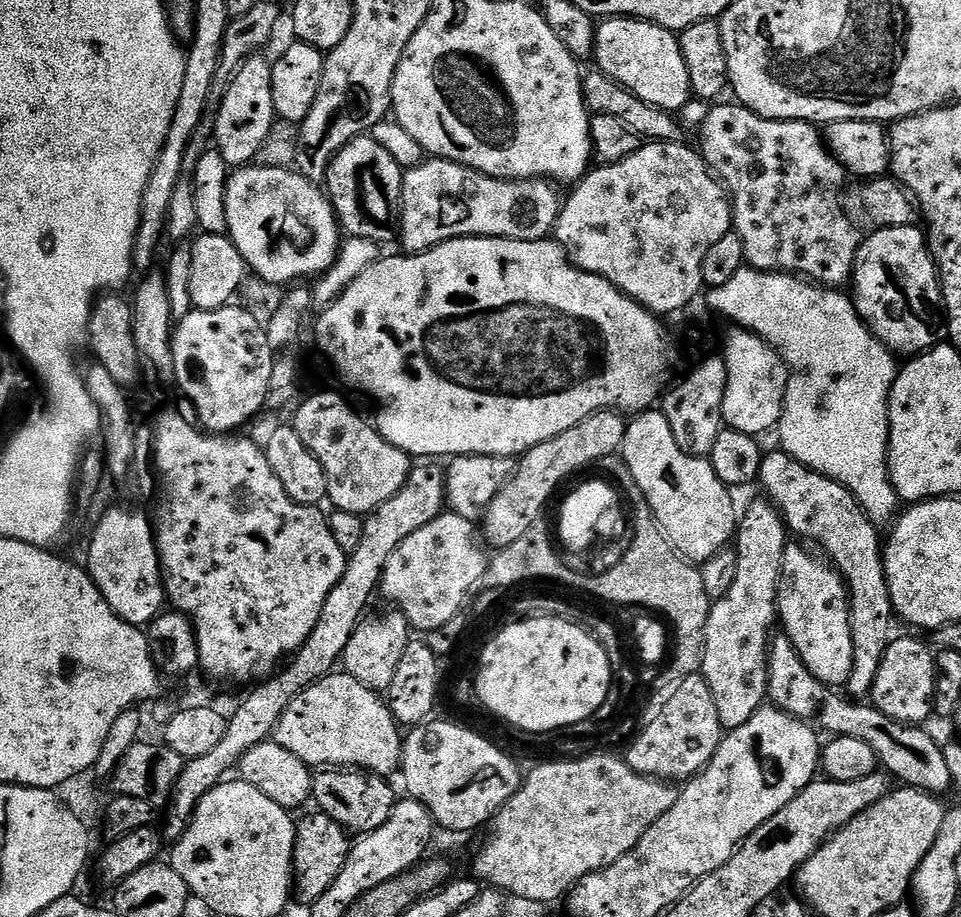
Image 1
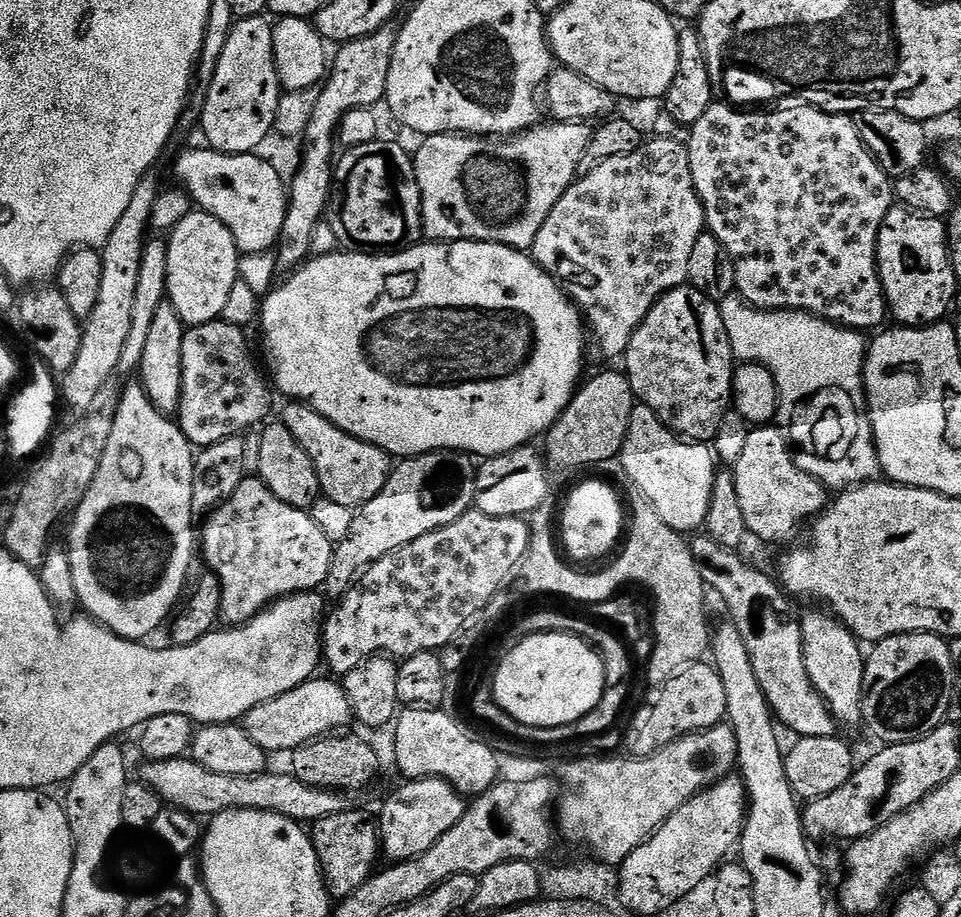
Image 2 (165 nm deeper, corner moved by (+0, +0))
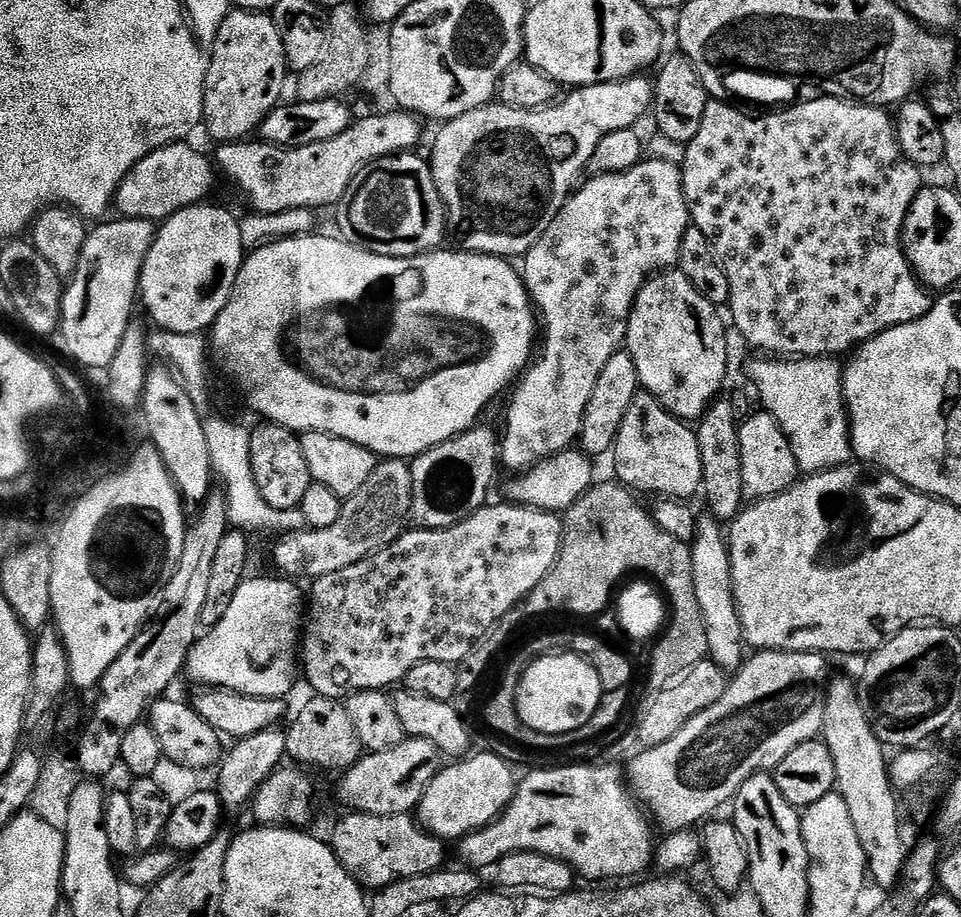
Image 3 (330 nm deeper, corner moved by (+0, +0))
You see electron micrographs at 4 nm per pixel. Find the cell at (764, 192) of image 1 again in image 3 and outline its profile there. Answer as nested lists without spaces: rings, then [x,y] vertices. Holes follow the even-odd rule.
[[[817,95],[815,99],[805,104],[793,103],[785,107],[788,108],[785,112],[772,112],[769,116],[747,116],[723,104],[723,99],[709,99],[706,114],[702,114],[702,126],[698,126],[698,134],[694,134],[684,149],[680,173],[691,223],[712,243],[712,253],[726,274],[726,282],[730,282],[727,307],[732,308],[732,324],[750,347],[760,351],[757,353],[772,358],[840,358],[843,352],[851,353],[871,336],[922,318],[934,303],[933,297],[928,297],[931,296],[929,289],[921,284],[909,266],[904,244],[900,241],[906,214],[922,187],[922,172],[902,154],[896,141],[893,117],[889,113],[887,116],[883,107],[839,100],[837,96]]]

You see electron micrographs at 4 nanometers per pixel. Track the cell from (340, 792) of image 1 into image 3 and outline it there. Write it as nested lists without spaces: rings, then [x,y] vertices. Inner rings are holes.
[[[313,695],[311,699],[297,710],[292,725],[286,728],[287,759],[309,769],[351,768],[360,761],[362,749],[358,734],[354,730],[354,722],[350,722],[347,707],[341,701],[331,700],[325,696]]]

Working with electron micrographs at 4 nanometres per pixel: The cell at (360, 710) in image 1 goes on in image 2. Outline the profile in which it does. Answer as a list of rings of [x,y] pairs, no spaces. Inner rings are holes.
[[[310,679],[302,686],[250,709],[242,718],[242,726],[250,738],[254,738],[254,742],[258,742],[258,746],[262,746],[269,754],[288,754],[304,744],[329,735],[333,730],[347,729],[344,727],[354,720],[348,695],[335,679],[320,679]]]

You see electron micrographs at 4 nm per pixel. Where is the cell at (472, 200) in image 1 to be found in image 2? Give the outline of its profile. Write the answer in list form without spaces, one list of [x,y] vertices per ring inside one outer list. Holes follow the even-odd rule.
[[[548,122],[545,128],[533,126],[527,132],[521,132],[507,138],[485,138],[482,136],[466,136],[463,134],[449,134],[447,136],[429,136],[423,141],[420,149],[415,149],[416,181],[420,186],[420,212],[424,215],[424,235],[432,242],[451,242],[453,240],[485,240],[491,244],[504,244],[507,248],[531,249],[534,238],[538,238],[538,230],[550,218],[554,206],[559,202],[570,185],[575,184],[580,163],[584,156],[589,155],[590,145],[594,139],[594,132],[588,124],[561,124]]]

